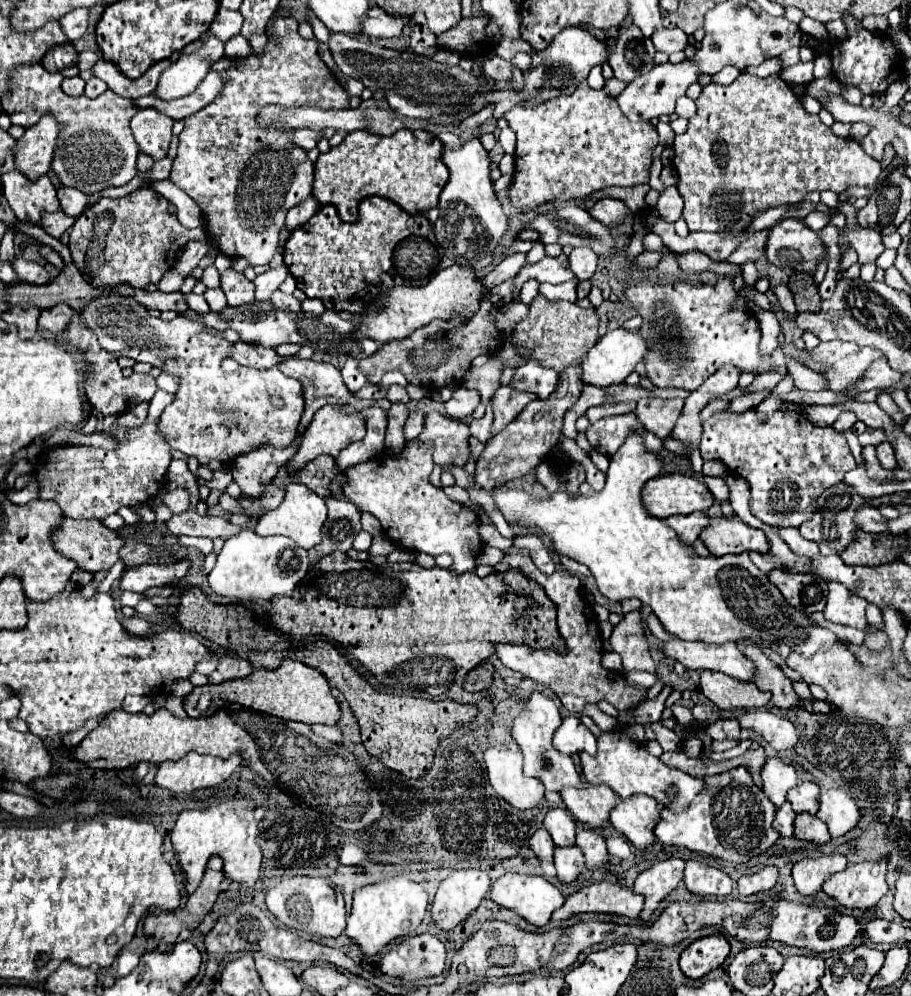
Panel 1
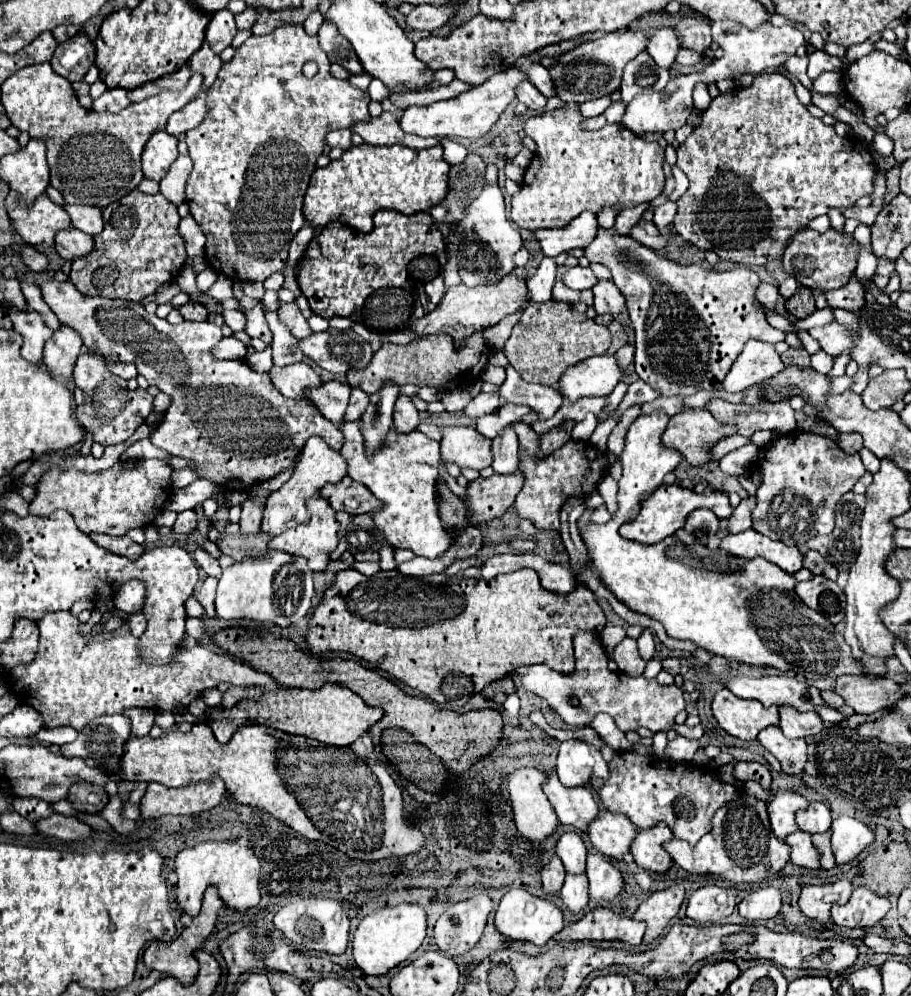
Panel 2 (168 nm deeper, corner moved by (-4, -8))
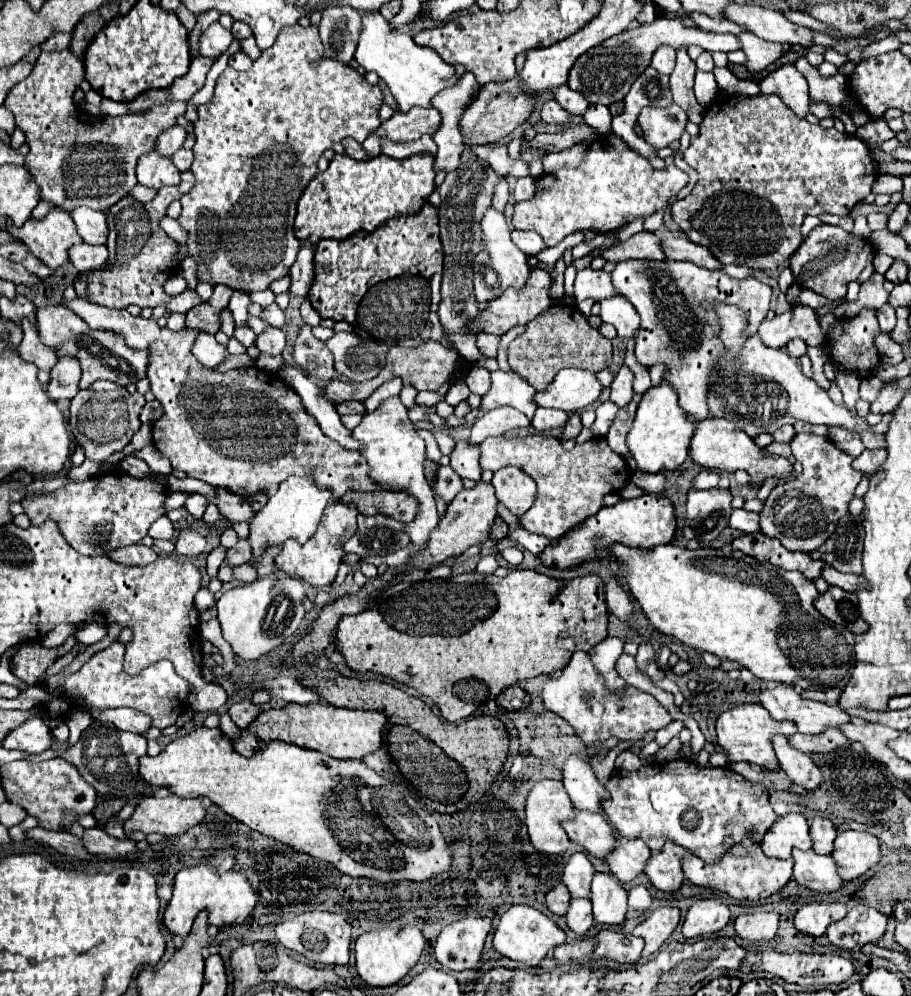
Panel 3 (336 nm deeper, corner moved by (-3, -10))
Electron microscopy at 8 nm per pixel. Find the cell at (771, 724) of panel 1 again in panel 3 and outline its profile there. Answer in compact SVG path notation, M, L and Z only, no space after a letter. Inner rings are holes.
M773 736L773 748L781 770L789 776L791 782L803 786L805 790L813 790L823 782L823 776L811 756L789 746L789 740L785 736Z

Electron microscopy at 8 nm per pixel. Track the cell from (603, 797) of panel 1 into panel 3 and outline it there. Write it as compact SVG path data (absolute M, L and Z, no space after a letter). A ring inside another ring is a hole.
M617 836L615 848L607 854L605 862L609 864L611 874L615 874L619 878L619 882L629 886L629 882L633 882L633 878L639 872L643 872L649 852L651 850L643 840L639 840L639 838L629 840L629 838Z

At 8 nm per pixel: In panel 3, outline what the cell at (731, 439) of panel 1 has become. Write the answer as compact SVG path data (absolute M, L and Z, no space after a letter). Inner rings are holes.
M795 434L791 440L791 452L795 460L803 464L803 472L797 480L777 484L771 490L759 512L759 528L761 534L777 538L787 550L813 552L831 536L837 520L847 514L847 504L855 496L855 488L863 474L851 466L853 456L841 452L823 436Z

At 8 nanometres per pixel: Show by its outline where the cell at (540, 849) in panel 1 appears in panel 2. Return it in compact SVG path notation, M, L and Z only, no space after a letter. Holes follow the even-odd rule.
M554 856L550 860L550 864L546 864L544 870L542 870L542 888L544 888L544 892L546 894L558 894L560 888L562 888L564 878L566 878L566 870L564 870L560 858Z

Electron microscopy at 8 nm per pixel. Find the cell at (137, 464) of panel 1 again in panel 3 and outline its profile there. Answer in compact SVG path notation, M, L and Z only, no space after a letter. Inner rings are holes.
M113 468L85 482L71 482L51 494L27 494L21 504L31 524L55 520L61 534L75 550L93 556L137 544L147 534L147 528L165 514L167 494L169 488L157 478L133 478L119 468Z

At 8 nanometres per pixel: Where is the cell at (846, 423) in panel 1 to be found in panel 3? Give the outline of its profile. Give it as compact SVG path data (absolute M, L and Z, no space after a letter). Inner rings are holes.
M863 450L863 454L859 454L853 460L853 468L871 476L877 468L881 468L883 462L885 462L885 450Z

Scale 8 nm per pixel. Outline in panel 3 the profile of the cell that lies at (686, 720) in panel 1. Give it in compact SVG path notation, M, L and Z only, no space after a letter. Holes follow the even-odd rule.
M583 650L575 652L571 662L563 668L563 672L553 678L547 676L539 696L547 710L559 714L567 720L575 734L583 740L583 744L591 744L595 740L607 740L609 736L617 736L621 742L641 740L645 732L665 728L673 718L659 700L635 686L625 686L623 690L611 692L605 686L605 678L597 672L591 656Z

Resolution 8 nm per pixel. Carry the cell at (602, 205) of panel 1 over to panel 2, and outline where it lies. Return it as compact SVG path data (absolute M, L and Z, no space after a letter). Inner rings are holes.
M640 220L640 222L632 228L630 236L632 236L634 240L638 240L640 244L644 244L644 246L648 246L648 248L654 248L654 250L660 250L660 248L666 248L666 246L668 246L668 240L658 232L658 228L656 228L652 222Z

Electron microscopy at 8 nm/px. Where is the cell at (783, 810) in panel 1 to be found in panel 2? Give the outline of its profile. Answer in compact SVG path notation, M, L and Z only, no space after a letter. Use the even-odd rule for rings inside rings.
M798 830L798 832L790 834L786 838L786 842L792 848L792 854L790 854L792 864L796 864L800 868L806 868L806 870L820 870L820 852L812 844L810 834L804 834L802 830Z

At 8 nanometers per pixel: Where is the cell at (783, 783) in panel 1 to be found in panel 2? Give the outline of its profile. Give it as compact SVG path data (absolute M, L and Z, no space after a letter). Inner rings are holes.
M778 792L768 802L768 816L770 816L770 828L778 840L784 840L788 834L798 830L796 826L796 812L806 810L808 800L800 796L798 792Z

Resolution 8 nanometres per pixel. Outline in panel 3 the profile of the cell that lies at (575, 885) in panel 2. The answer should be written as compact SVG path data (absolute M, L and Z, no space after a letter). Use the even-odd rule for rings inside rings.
M571 898L569 910L565 914L567 926L577 934L583 936L593 926L593 914L591 914L591 900L589 898Z

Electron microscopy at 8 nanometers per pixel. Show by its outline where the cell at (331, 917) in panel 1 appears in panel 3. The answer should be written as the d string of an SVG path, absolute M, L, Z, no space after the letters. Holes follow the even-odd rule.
M305 912L291 920L279 922L275 926L277 940L299 954L303 954L307 960L317 964L347 964L349 962L349 944L351 944L351 926L341 914L333 912Z

